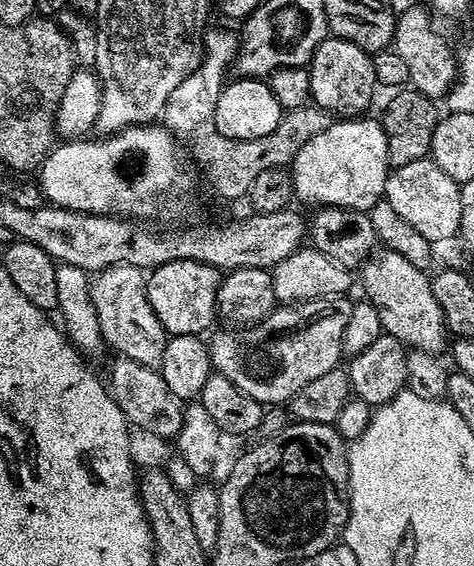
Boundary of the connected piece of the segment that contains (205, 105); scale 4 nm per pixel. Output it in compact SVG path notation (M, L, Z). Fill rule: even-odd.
M219 28L211 29L206 29L201 38L199 66L176 88L173 88L161 115L164 129L170 131L172 137L181 140L197 131L205 122L210 123L214 119L217 99L225 85L225 77L223 78L223 76L227 66L229 70L230 64L238 53L239 40L235 32Z

